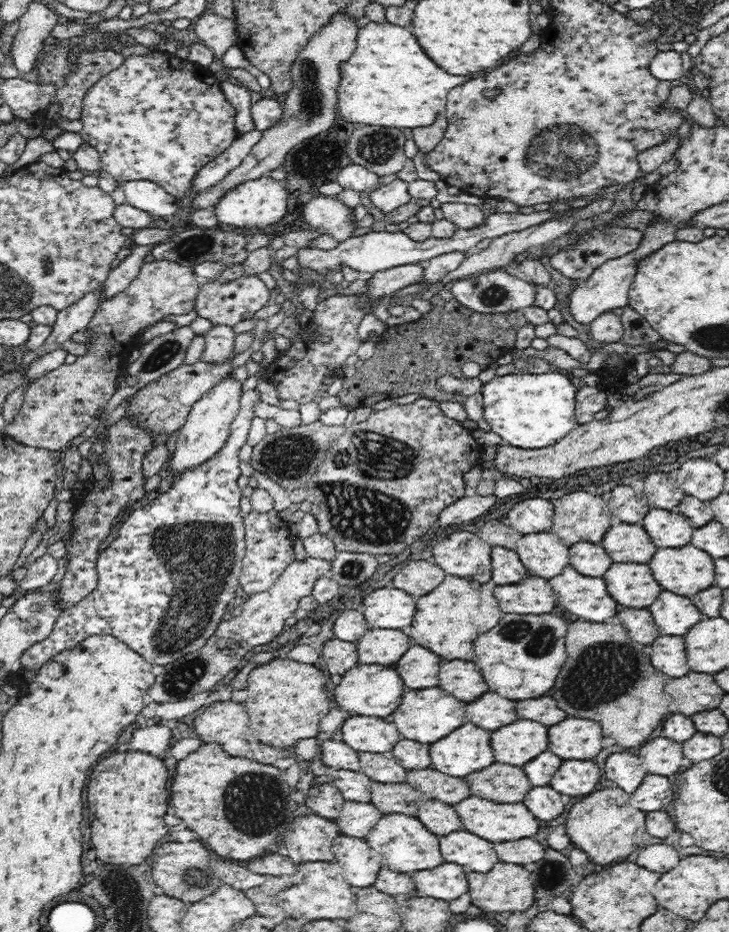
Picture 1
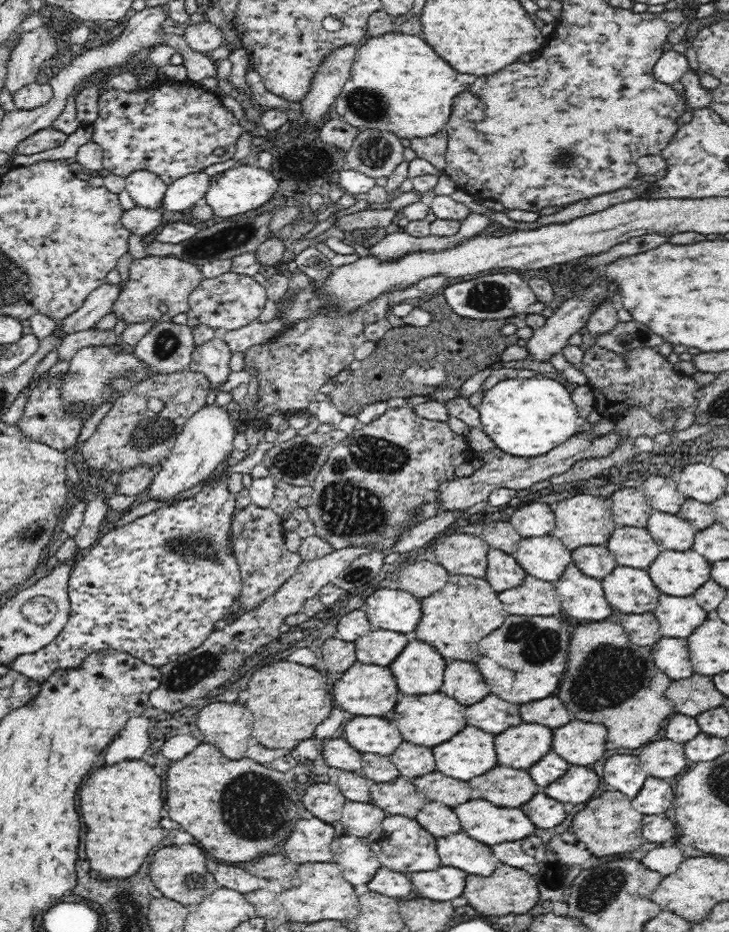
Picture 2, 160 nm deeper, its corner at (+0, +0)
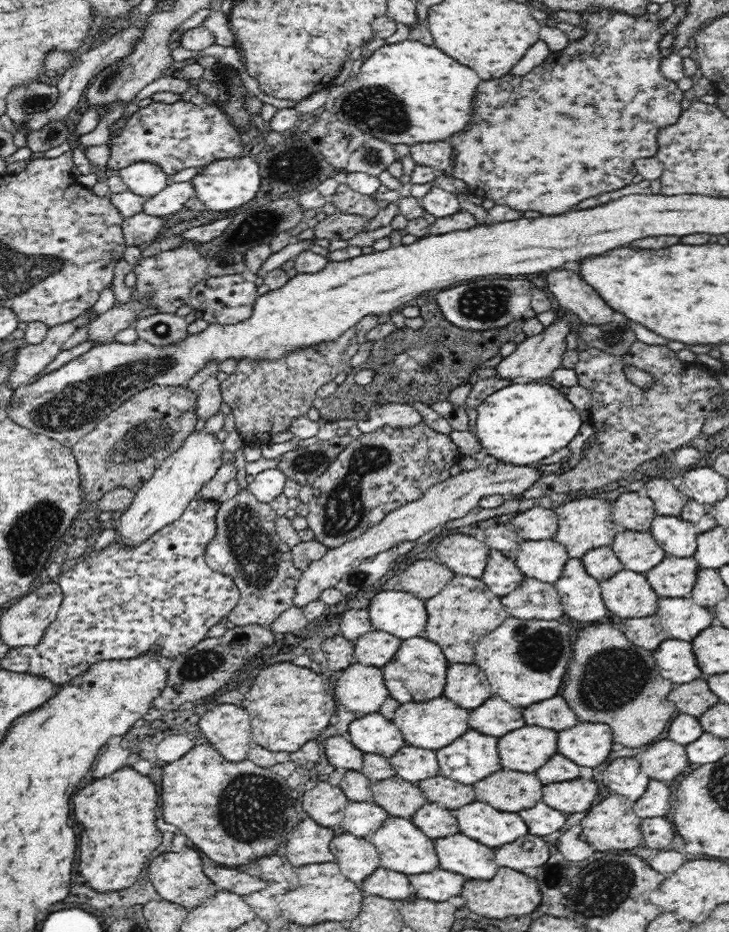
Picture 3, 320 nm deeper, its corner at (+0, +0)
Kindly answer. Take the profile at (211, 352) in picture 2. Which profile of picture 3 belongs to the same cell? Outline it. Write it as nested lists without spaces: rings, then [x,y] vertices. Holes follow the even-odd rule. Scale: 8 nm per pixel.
[[[212,361],[208,363],[193,379],[188,382],[187,387],[196,393],[195,414],[197,421],[204,419],[208,421],[212,416],[219,414],[223,400],[219,389],[220,383],[216,379],[219,366]]]

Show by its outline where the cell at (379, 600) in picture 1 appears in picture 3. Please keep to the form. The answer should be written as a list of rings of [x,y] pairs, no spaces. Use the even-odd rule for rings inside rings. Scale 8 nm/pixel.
[[[385,590],[377,593],[366,609],[375,630],[405,641],[420,637],[425,631],[428,618],[425,601],[406,591]]]

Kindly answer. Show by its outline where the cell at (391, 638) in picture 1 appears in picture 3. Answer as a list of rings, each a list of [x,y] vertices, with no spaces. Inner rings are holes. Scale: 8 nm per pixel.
[[[384,631],[367,632],[354,641],[354,662],[382,667],[396,654],[401,641],[397,636]]]

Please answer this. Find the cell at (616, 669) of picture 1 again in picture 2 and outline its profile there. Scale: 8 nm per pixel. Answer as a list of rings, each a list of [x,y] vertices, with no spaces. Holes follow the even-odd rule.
[[[598,621],[578,626],[572,632],[568,668],[558,698],[574,718],[604,724],[608,728],[607,741],[620,748],[640,748],[654,741],[662,722],[675,713],[665,695],[672,681],[656,666],[651,647],[632,644],[618,622]]]

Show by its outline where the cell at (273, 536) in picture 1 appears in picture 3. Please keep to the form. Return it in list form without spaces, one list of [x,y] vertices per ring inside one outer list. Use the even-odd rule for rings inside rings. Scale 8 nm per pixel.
[[[240,487],[234,497],[219,502],[215,518],[216,534],[206,548],[204,561],[210,569],[232,577],[234,585],[240,591],[238,604],[227,615],[228,621],[234,625],[258,625],[268,628],[282,612],[294,607],[293,598],[302,571],[294,566],[291,546],[288,546],[278,536],[275,529],[277,517],[269,503],[260,502],[249,488]]]

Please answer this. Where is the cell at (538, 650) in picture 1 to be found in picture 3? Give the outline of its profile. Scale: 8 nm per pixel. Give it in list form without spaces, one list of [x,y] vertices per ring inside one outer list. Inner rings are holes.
[[[510,617],[502,626],[486,634],[486,638],[480,638],[476,646],[476,664],[488,676],[494,696],[522,708],[552,698],[560,692],[570,658],[570,628],[554,620],[544,622]]]

